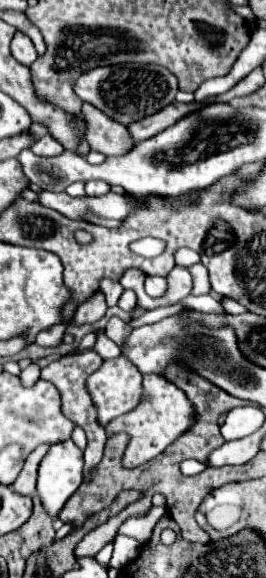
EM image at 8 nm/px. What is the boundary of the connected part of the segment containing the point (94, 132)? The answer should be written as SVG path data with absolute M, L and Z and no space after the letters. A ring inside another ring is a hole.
M83 103L81 117L85 117L85 125L87 125L85 137L93 151L99 151L105 155L123 155L133 147L127 127L109 119L97 107Z

